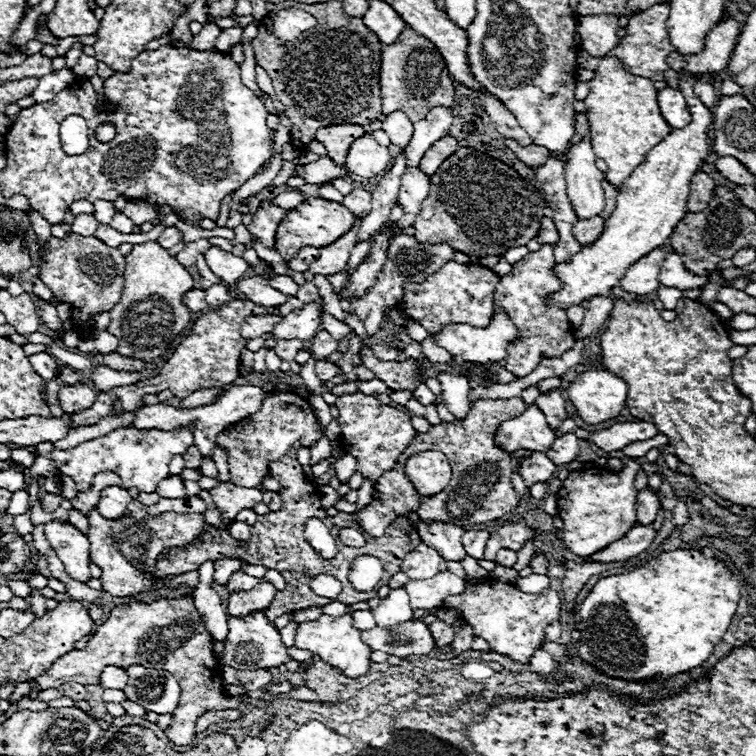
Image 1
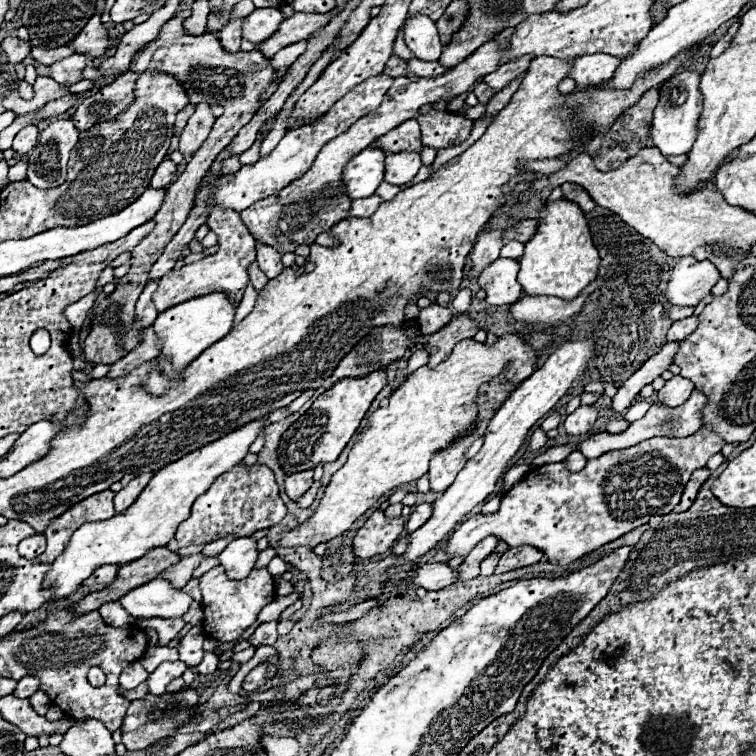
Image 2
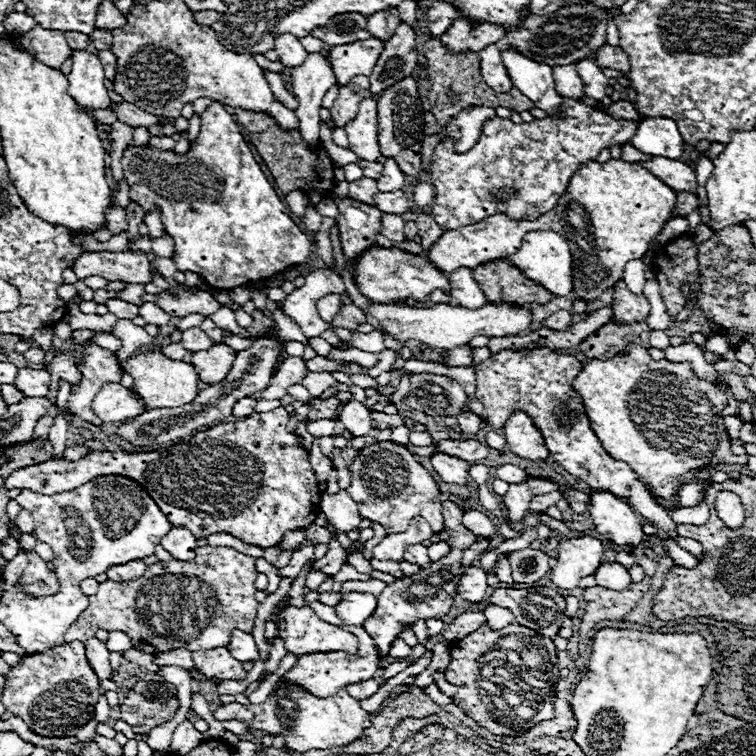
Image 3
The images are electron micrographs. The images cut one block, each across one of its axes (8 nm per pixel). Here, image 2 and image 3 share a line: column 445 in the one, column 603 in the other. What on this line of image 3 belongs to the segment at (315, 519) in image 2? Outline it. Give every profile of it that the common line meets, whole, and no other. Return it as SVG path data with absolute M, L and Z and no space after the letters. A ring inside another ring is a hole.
M628 344L628 354L616 354L610 360L592 360L582 372L576 376L572 388L580 392L584 412L590 420L590 428L598 436L602 448L606 448L608 456L614 460L626 462L644 484L650 486L656 498L674 498L680 488L680 478L694 468L706 464L742 464L740 456L730 452L730 438L724 428L722 408L728 396L716 390L714 384L698 378L688 362L668 362L668 360L652 360L648 352L638 344ZM676 378L684 382L690 390L676 390Z

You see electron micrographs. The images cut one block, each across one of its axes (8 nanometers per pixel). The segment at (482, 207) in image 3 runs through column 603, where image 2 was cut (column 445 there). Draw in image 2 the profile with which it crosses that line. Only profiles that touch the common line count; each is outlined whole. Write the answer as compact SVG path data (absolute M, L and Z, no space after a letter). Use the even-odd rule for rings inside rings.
M430 110L426 114L418 114L416 118L422 130L422 144L434 150L458 146L468 140L472 130L472 120L454 112Z

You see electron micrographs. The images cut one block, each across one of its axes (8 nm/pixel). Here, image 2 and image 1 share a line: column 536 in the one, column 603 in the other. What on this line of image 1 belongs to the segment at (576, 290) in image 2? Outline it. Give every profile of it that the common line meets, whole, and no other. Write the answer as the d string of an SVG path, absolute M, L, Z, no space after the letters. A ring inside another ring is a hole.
M678 72L680 74L680 92L686 96L686 102L690 104L692 122L682 130L672 130L662 144L654 146L648 154L642 166L638 166L632 176L618 188L616 196L616 208L614 212L604 220L604 232L602 236L580 248L578 254L574 254L568 262L554 264L556 276L562 280L562 290L548 296L548 302L568 310L570 306L580 306L592 296L606 296L606 298L622 298L622 300L634 300L636 296L626 294L620 286L620 278L626 274L626 270L652 252L658 246L668 244L668 238L676 224L682 220L686 210L686 200L690 194L690 180L700 170L700 164L708 156L708 126L712 122L712 112L698 100L692 86L696 80L696 74Z

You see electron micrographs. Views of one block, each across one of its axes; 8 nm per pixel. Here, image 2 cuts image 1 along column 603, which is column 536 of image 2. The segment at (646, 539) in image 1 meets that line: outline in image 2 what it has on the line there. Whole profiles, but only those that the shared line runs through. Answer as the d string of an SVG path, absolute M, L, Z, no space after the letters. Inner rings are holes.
M516 546L516 548L510 548L508 552L502 554L494 574L504 574L504 572L510 572L514 568L524 568L524 566L530 566L530 564L536 564L540 562L542 558L542 552L532 548L532 546Z

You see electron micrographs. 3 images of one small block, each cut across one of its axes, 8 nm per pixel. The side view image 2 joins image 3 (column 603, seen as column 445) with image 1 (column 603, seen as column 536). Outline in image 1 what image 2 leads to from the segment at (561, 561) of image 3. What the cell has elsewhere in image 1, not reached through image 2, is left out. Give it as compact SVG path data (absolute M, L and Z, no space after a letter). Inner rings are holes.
M626 462L620 472L610 472L608 468L590 468L570 472L562 488L556 494L558 516L564 522L562 540L578 556L586 558L620 540L636 524L636 494L634 476L640 464Z

